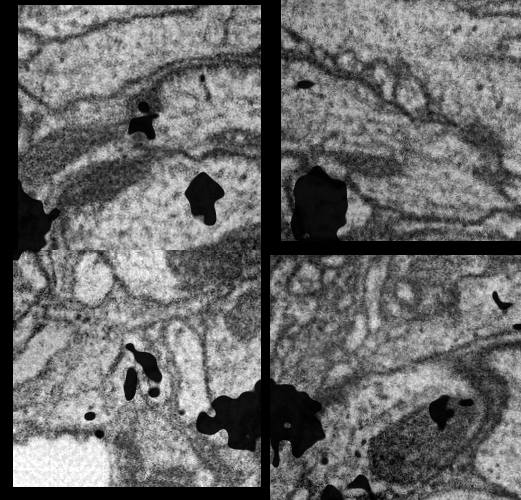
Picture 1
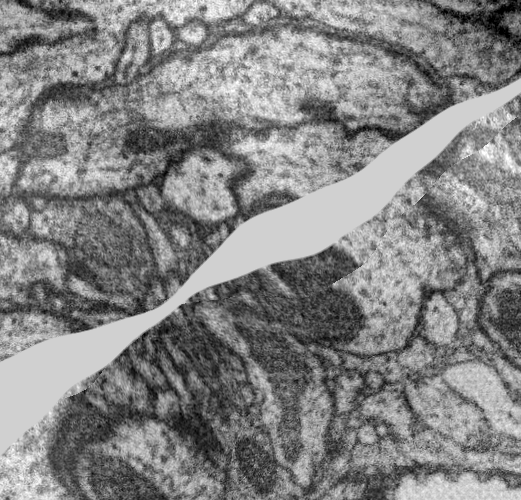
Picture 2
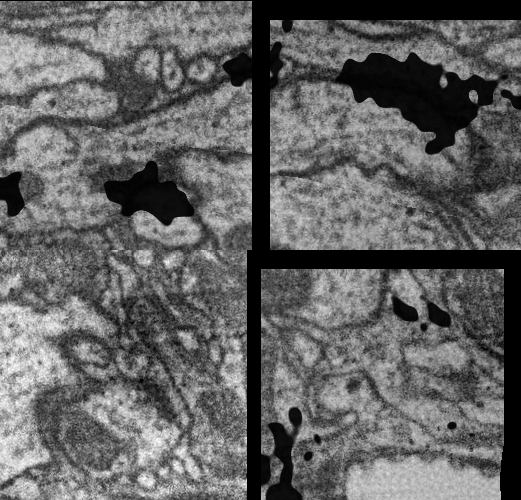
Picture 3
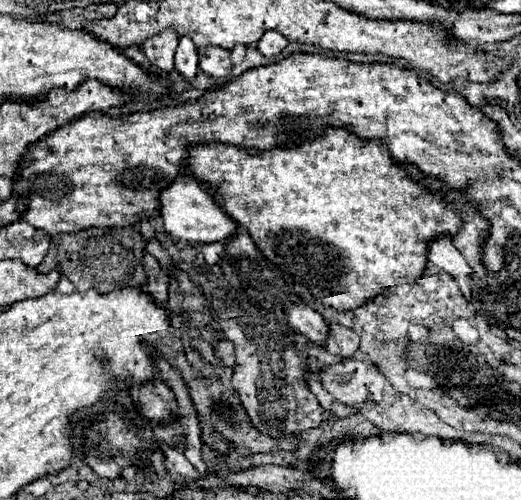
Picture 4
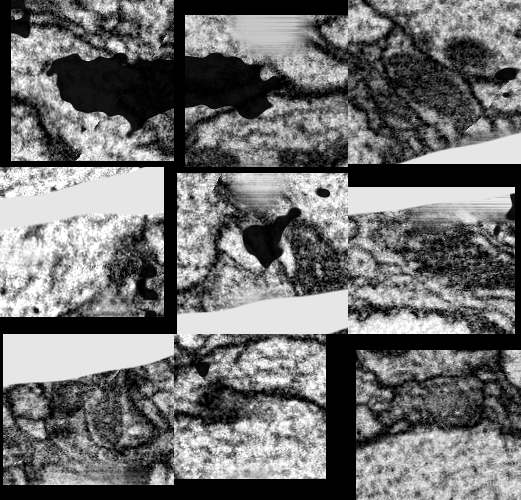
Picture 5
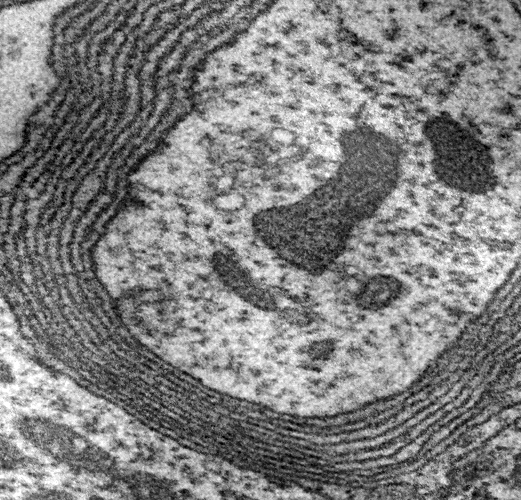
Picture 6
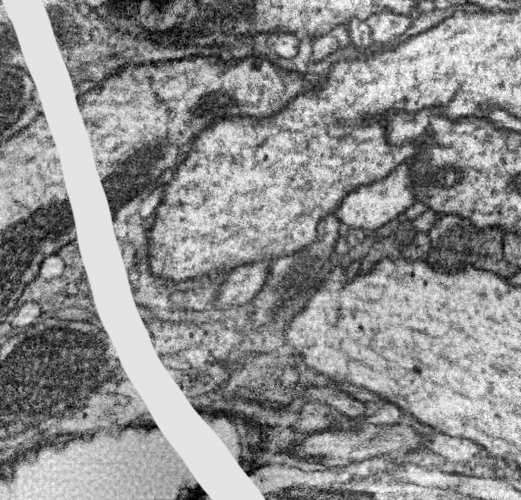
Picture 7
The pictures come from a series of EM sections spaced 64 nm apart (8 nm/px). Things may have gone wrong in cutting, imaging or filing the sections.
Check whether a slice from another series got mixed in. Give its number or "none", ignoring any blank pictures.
6

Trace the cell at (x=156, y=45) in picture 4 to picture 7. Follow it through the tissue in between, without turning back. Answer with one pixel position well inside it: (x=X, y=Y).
(x=386, y=25)

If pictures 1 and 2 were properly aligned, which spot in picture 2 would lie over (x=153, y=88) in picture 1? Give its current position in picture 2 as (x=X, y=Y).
(x=395, y=66)

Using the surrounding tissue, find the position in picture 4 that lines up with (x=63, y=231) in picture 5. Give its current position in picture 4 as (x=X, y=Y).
(x=41, y=411)

